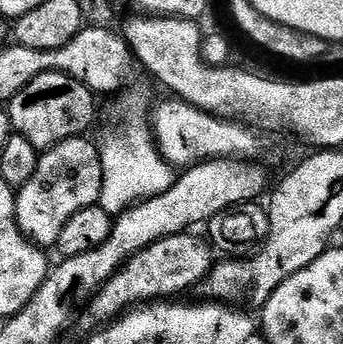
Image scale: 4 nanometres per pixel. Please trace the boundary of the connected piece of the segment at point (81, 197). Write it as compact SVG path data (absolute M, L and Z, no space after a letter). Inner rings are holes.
M76 136L44 149L31 182L24 184L16 193L17 221L23 234L38 246L56 245L59 234L63 234L63 226L67 226L79 210L100 201L102 186L101 154L98 145L92 144L89 138Z

